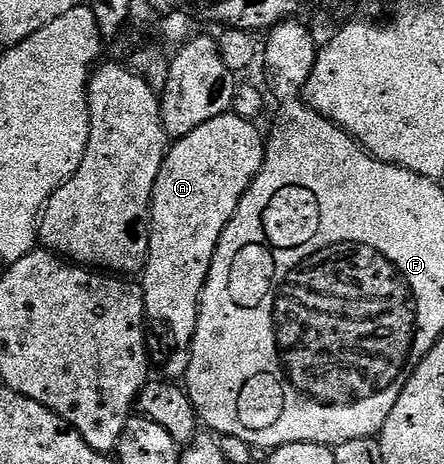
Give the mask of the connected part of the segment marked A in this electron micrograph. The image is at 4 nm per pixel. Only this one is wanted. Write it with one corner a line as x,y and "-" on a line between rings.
229,110
210,122
202,122
190,134
179,137
169,147
162,170
154,182
152,195
152,229
148,232
148,261
144,263
142,287
144,290
144,314
147,323
160,335
160,344
168,355
168,365
163,375
169,381
180,382
188,375
188,357
200,313
200,296
210,274
212,259
224,227
234,218
234,210
242,202
246,190
256,180
264,165
265,133
255,128
247,116
237,116

